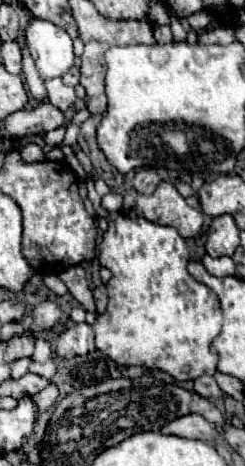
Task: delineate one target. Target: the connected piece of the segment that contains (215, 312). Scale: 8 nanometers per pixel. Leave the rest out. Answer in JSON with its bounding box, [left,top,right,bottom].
[93,212,221,382]

